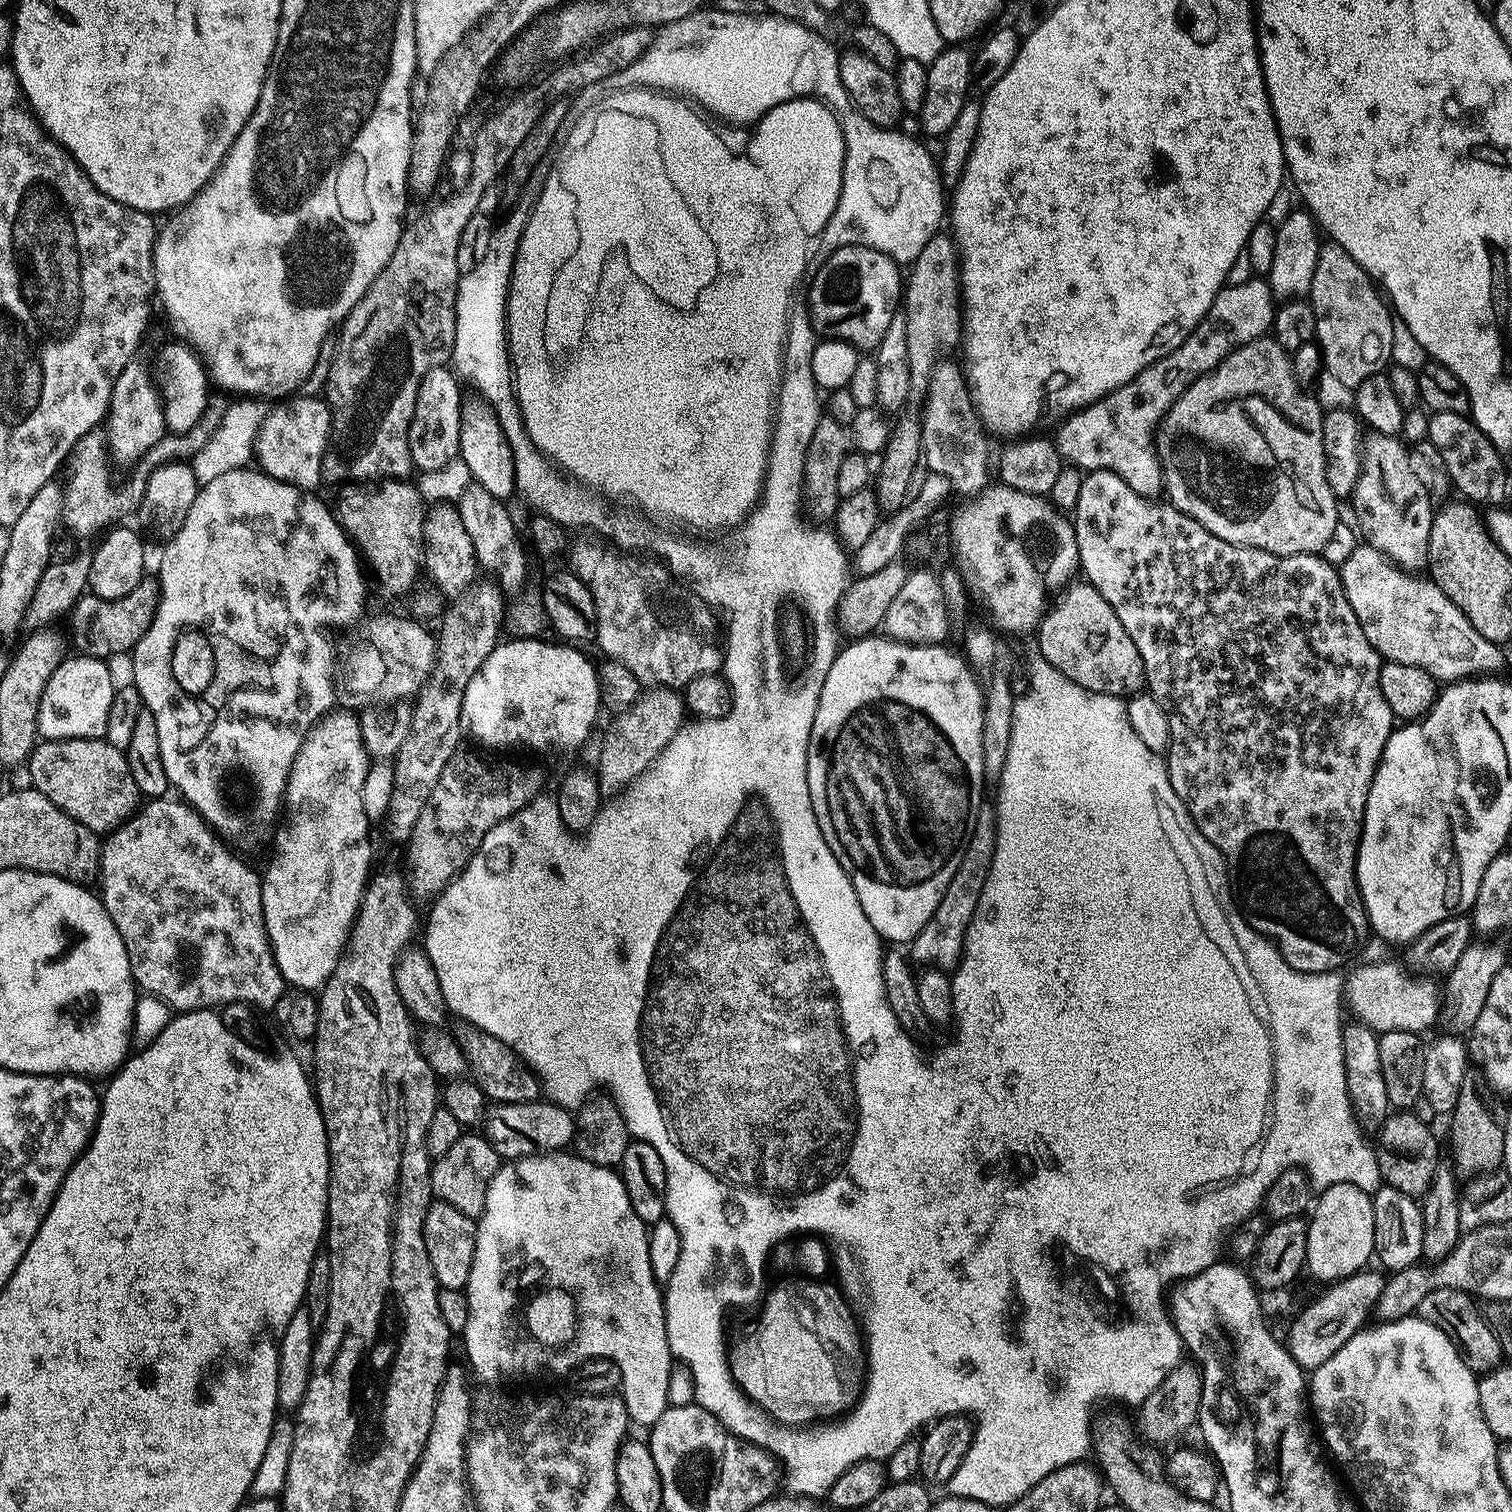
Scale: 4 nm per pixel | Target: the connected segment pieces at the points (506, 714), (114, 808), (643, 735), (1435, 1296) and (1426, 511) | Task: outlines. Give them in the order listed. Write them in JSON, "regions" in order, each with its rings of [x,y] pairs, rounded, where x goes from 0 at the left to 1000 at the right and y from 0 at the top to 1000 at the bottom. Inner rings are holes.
{"regions":[[[[339,422],[337,426],[329,425],[316,446],[311,448],[311,454],[308,454],[305,479],[325,495],[333,495],[335,492],[347,492],[349,495],[382,494],[391,485],[394,473],[398,471],[397,456],[393,456],[395,441],[384,432],[386,431],[383,428],[367,425],[359,426],[357,422]]],[[[68,488],[29,489],[21,495],[17,507],[21,515],[21,521],[64,552],[71,552],[79,548],[91,536],[94,529],[89,515],[86,515],[86,507],[81,497],[73,493]]],[[[432,454],[425,457],[419,466],[405,475],[397,495],[396,508],[393,509],[397,526],[399,528],[409,526],[434,503],[448,483],[452,481],[454,466],[446,456]]],[[[951,852],[950,854],[943,856],[940,858],[938,870],[939,872],[950,876],[959,885],[959,888],[966,894],[966,897],[970,901],[970,903],[975,908],[983,909],[989,907],[993,902],[993,892],[989,880],[982,872],[982,868],[979,863],[976,862],[972,855],[962,852]]],[[[908,284],[901,289],[899,315],[893,333],[897,338],[899,354],[906,362],[911,362],[927,376],[939,377],[944,372],[948,333],[944,331],[944,325],[937,315],[934,304],[926,292],[924,289],[915,288]]]]}

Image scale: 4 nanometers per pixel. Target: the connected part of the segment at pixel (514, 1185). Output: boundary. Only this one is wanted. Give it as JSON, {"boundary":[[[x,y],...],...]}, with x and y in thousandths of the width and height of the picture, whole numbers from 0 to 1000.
{"boundary":[[[368,761],[364,763],[345,765],[344,767],[331,769],[331,771],[321,790],[320,802],[316,805],[315,811],[315,826],[313,835],[311,840],[308,856],[311,864],[311,874],[306,882],[307,894],[312,901],[312,905],[320,913],[339,913],[341,910],[352,910],[354,907],[378,908],[386,899],[397,897],[405,899],[410,907],[410,915],[413,929],[415,931],[415,938],[419,942],[431,943],[438,938],[439,933],[443,931],[442,926],[442,912],[444,910],[446,897],[442,890],[440,874],[439,874],[439,858],[438,852],[435,849],[431,840],[430,827],[429,826],[429,813],[419,803],[417,792],[413,786],[413,782],[405,773],[391,770],[380,763]]]}

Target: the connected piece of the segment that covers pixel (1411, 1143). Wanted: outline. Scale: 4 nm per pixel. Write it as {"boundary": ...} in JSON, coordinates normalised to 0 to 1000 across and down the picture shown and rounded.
{"boundary":[[[933,734],[921,735],[915,741],[911,751],[913,759],[910,762],[910,768],[913,770],[913,781],[927,790],[941,792],[953,772],[953,755],[946,749],[945,744],[938,742],[938,739]]]}

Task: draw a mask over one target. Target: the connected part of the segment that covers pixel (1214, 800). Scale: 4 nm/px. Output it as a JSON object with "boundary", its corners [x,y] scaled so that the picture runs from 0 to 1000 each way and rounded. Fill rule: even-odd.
{"boundary":[[[722,311],[715,317],[710,337],[710,349],[716,383],[723,386],[729,396],[731,396],[737,406],[739,406],[739,411],[745,414],[745,419],[747,419],[747,422],[750,422],[750,427],[753,427],[753,433],[757,438],[759,457],[769,467],[774,478],[775,490],[772,491],[771,498],[774,520],[776,520],[776,525],[779,525],[785,533],[794,551],[810,567],[813,590],[819,603],[820,600],[819,605],[829,616],[839,620],[856,642],[878,644],[880,640],[888,640],[894,634],[894,629],[901,626],[902,621],[906,619],[905,603],[897,586],[897,563],[899,559],[905,523],[915,499],[917,491],[922,483],[922,474],[913,453],[914,435],[903,422],[890,396],[886,378],[872,367],[843,368],[837,364],[825,362],[823,360],[814,360],[795,351],[790,344],[786,343],[782,347],[784,355],[799,360],[799,365],[797,364],[796,368],[791,368],[788,362],[788,368],[783,368],[783,356],[775,357],[775,354],[770,352],[773,345],[762,333],[764,333],[760,329],[753,328],[747,324],[739,312]]]}

